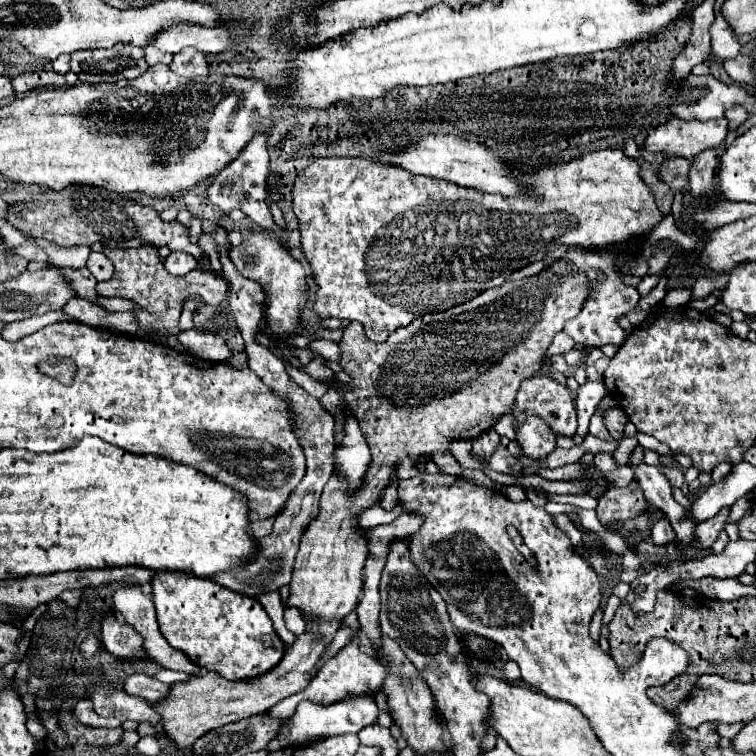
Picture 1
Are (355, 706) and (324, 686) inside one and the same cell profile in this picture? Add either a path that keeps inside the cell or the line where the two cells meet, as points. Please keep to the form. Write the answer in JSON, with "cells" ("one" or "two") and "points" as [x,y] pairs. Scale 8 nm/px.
{"cells":"two","points":[[295,713],[299,703],[302,703],[304,700],[311,701],[311,703],[316,703],[317,705],[329,706],[350,696],[368,695],[373,697]]}

